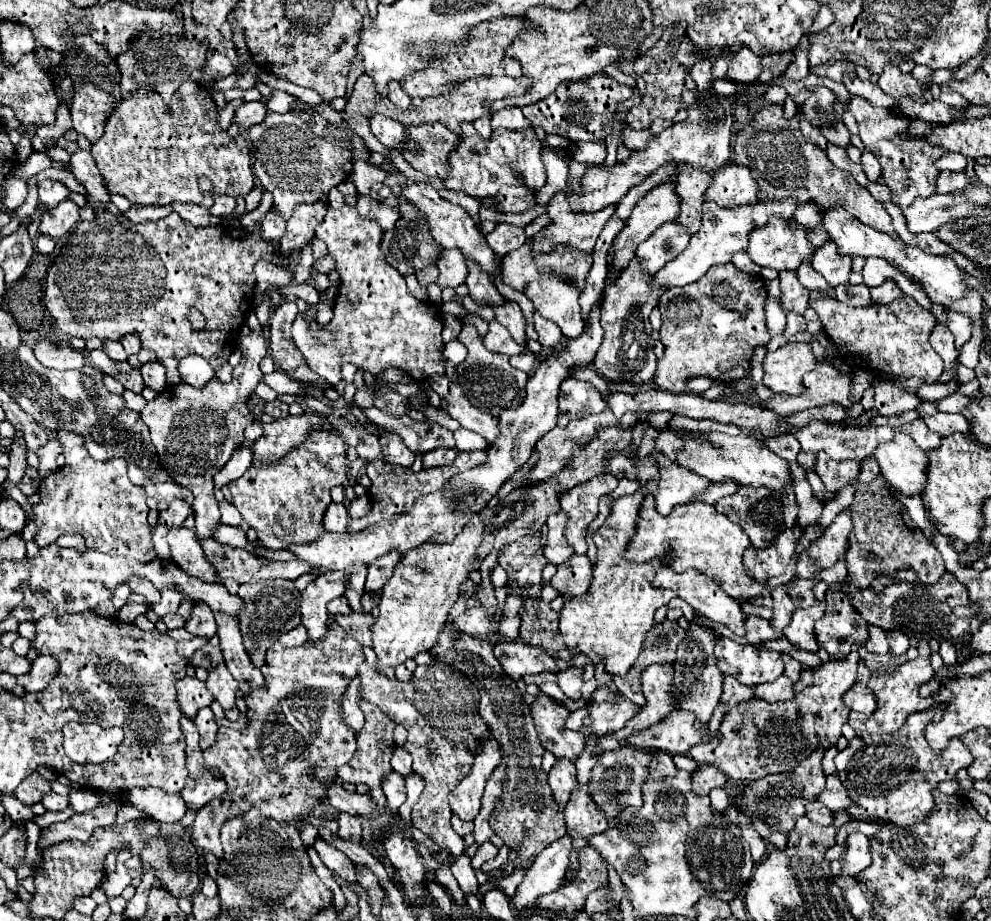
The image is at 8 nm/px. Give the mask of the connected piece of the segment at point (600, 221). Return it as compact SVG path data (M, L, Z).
M557 193L547 207L553 221L545 227L545 231L535 235L533 247L537 247L537 251L551 251L557 243L567 243L567 235L573 235L573 247L591 253L597 235L613 211L615 207L609 205L595 213L573 213L565 193Z

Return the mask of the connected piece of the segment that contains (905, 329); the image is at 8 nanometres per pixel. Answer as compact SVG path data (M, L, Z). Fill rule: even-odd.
M909 295L895 299L887 305L873 303L869 307L849 307L833 297L819 297L811 299L809 307L817 311L823 329L835 341L841 357L863 353L869 367L877 373L919 377L925 383L935 383L943 373L943 361L929 345L935 317Z

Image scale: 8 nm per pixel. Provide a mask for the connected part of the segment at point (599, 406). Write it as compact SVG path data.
M565 379L559 389L559 427L565 427L571 419L587 415L599 415L605 409L603 395L585 381Z

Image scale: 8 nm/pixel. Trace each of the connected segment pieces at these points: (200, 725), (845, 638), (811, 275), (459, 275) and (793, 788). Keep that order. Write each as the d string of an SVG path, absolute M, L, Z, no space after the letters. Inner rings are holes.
M203 707L193 721L195 721L197 731L201 735L201 749L211 747L215 741L215 735L217 735L217 723L215 723L211 707Z
M829 591L829 611L815 623L819 647L831 657L845 657L853 645L867 641L867 621L851 607L843 591Z
M801 263L801 267L797 269L797 277L799 277L801 285L805 285L809 291L819 291L823 295L829 293L827 281L821 275L817 275L817 271L813 271L811 263Z
M443 251L443 255L437 259L439 267L439 279L431 285L427 285L427 295L431 301L439 301L439 291L445 287L457 287L465 283L468 268L461 251Z
M817 747L817 751L813 751L805 759L805 763L801 763L795 771L775 773L759 781L751 781L741 795L741 803L745 805L745 809L741 811L747 815L757 815L757 817L777 815L779 825L775 829L781 833L789 833L795 827L795 819L805 815L805 805L809 801L815 801L821 795L821 791L825 791L825 773L821 769L821 759L823 759L823 749Z

